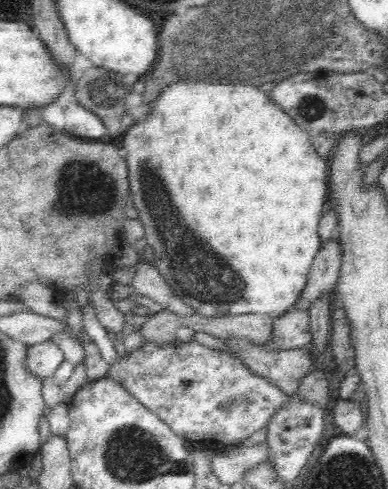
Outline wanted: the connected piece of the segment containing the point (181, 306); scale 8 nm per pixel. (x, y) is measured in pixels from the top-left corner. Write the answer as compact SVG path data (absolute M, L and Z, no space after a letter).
M144 260L139 265L137 277L132 282L134 295L145 295L153 301L157 301L163 309L177 314L178 316L192 316L199 314L189 304L185 303L167 283L167 280L160 275L157 267L146 263Z

